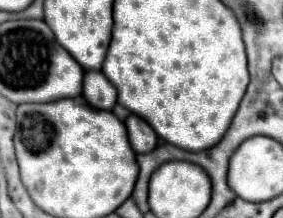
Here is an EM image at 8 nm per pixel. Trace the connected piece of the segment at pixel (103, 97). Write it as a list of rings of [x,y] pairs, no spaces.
[[[87,71],[83,81],[83,97],[95,109],[113,109],[117,103],[117,89],[101,71]]]

